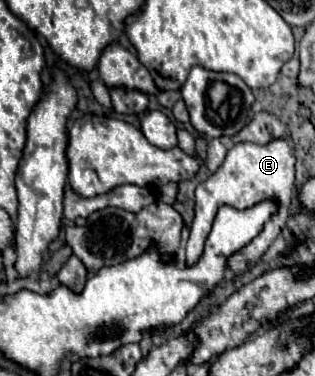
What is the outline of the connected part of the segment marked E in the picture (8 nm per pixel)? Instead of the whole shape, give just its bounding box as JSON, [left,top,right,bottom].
[185,139,295,275]

